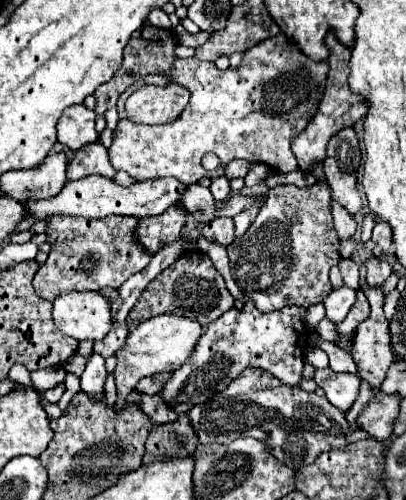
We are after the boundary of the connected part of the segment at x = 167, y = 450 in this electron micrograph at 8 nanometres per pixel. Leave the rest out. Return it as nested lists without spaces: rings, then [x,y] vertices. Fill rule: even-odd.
[[[179,415],[179,419],[171,425],[157,425],[151,427],[149,439],[145,443],[145,455],[143,463],[155,463],[155,461],[167,461],[173,457],[191,457],[195,451],[197,437],[191,429],[191,421],[187,421],[187,415]]]

